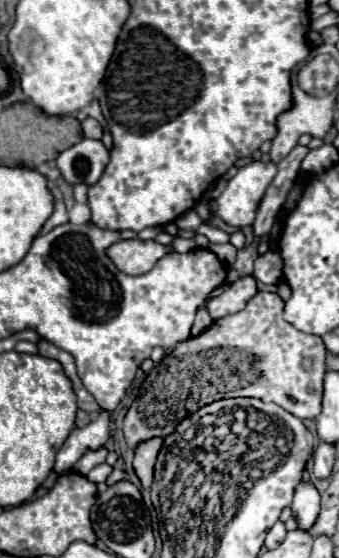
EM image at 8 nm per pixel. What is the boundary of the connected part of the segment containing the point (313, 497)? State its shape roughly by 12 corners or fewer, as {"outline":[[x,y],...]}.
{"outline":[[311,482],[297,486],[291,510],[301,530],[319,516],[319,492]]}

